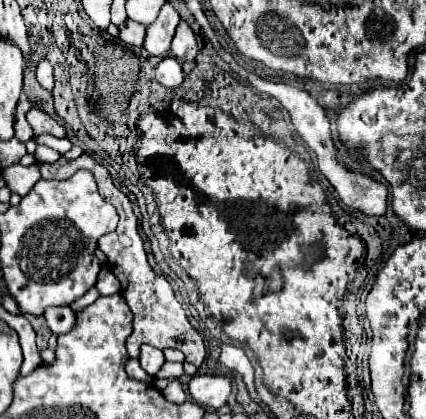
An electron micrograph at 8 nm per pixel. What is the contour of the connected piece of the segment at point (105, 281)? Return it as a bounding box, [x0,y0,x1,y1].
[96,267,120,295]

